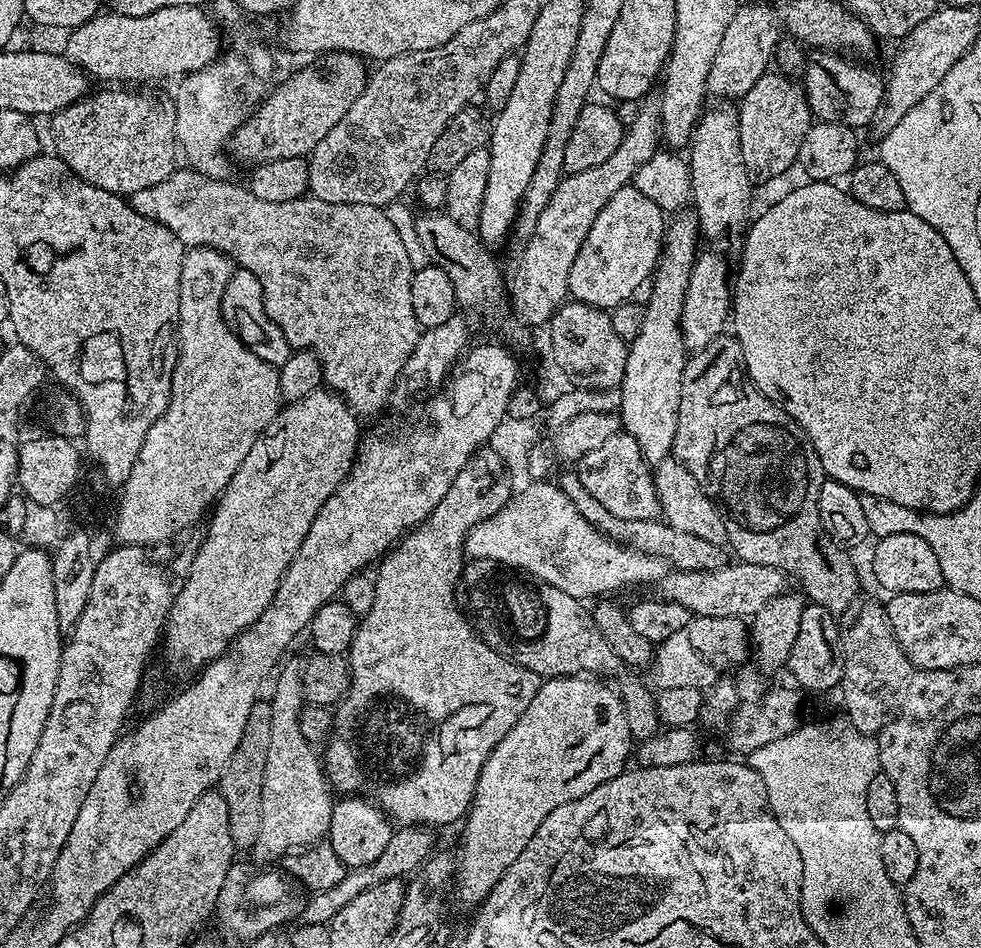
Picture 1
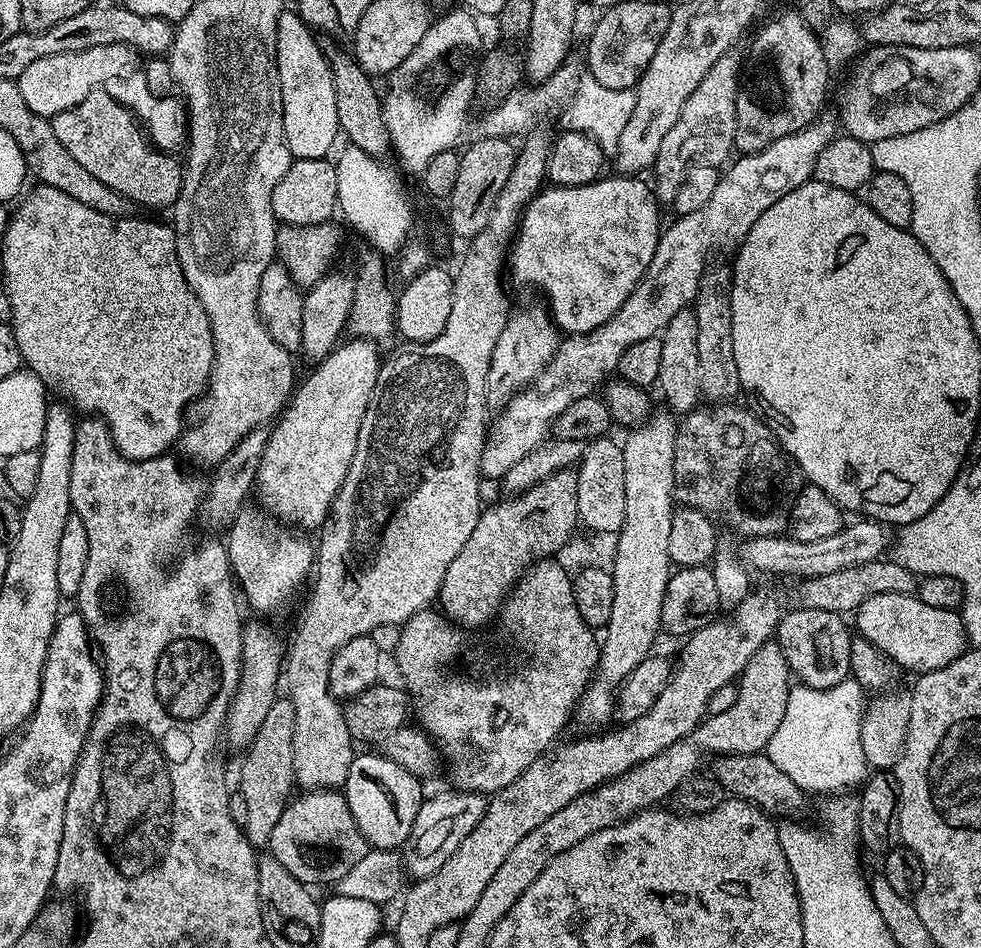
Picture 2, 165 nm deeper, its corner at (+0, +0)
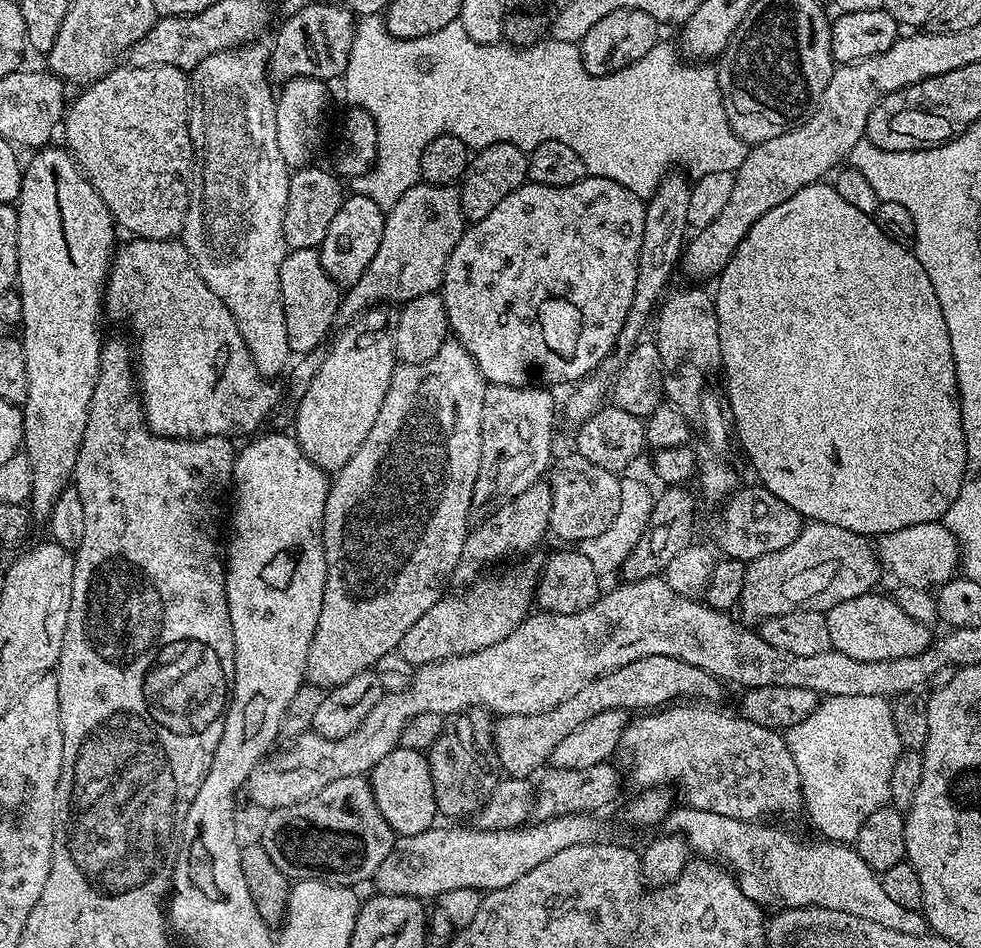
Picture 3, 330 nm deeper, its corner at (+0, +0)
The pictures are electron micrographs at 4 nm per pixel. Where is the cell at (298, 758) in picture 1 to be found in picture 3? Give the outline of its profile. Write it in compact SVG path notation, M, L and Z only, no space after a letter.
M454 338L445 340L442 350L438 350L438 354L430 358L430 362L397 363L390 378L390 386L386 390L386 398L382 398L382 410L378 410L378 419L374 421L370 434L366 434L366 442L358 446L354 458L350 458L350 462L346 462L346 466L342 466L342 470L335 473L334 479L328 485L322 526L322 542L326 554L326 590L322 594L322 612L318 614L318 626L314 630L314 638L310 642L310 654L306 658L304 675L307 683L313 684L316 688L331 690L342 682L354 678L354 674L375 669L384 657L393 655L397 651L406 630L445 595L444 583L449 583L452 571L460 565L462 546L470 531L468 515L473 515L474 512L472 495L474 482L478 478L478 462L482 458L480 423L485 387L486 381L478 370L474 358Z

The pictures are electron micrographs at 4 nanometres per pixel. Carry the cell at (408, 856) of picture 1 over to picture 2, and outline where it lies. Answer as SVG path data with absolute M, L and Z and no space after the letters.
M451 790L452 792L436 792L429 795L420 804L418 818L414 818L414 826L408 835L408 843L403 845L402 860L406 865L409 877L429 876L462 846L466 834L474 830L484 813L485 797L478 792L467 790Z

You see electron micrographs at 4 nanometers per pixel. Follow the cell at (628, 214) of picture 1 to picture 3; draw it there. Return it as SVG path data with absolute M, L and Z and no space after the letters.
M585 175L583 180L557 188L525 182L518 190L506 194L506 198L502 198L502 202L498 202L498 206L494 206L494 210L490 210L486 218L465 227L458 246L454 246L444 267L442 295L451 335L472 355L488 384L526 388L532 381L540 386L572 386L592 375L611 356L618 334L626 322L626 314L630 314L630 302L634 302L634 285L638 283L638 250L642 250L646 226L644 205L645 201L641 197L635 196L630 190L626 190L626 186L618 186L618 182L605 176Z

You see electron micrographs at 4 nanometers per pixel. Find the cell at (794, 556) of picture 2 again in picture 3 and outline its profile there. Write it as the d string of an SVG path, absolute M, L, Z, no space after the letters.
M940 520L918 522L918 526L906 526L902 530L888 532L875 541L874 547L876 549L876 557L880 560L881 569L887 575L889 572L896 579L895 583L897 585L905 584L915 588L935 590L941 584L945 584L948 580L953 579L961 567L960 544L954 538L954 534L950 534L950 530Z

